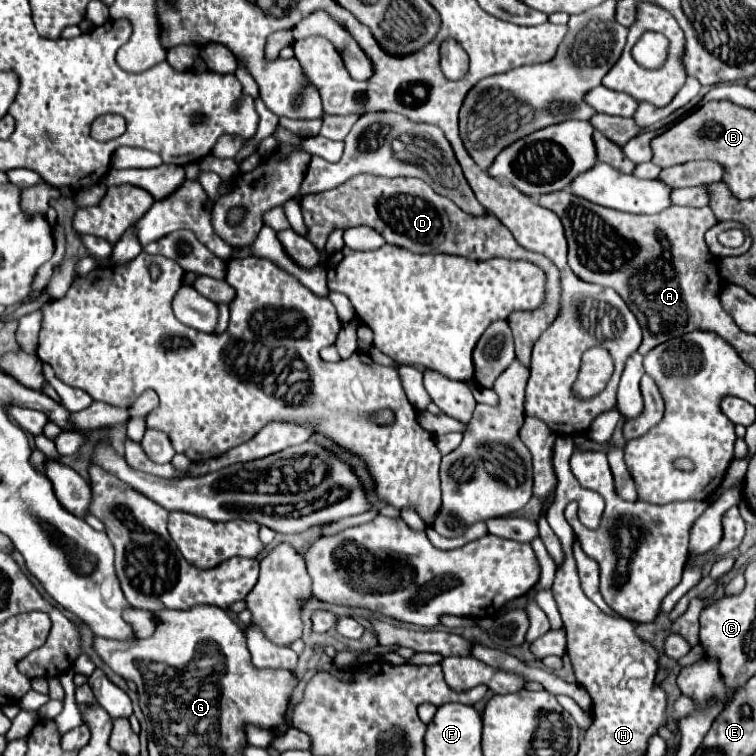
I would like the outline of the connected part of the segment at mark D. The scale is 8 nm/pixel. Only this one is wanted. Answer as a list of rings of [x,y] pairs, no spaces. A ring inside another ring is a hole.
[[[357,175],[345,181],[343,185],[307,195],[301,201],[303,221],[307,225],[307,239],[319,249],[321,263],[327,261],[325,243],[331,231],[349,229],[357,225],[369,225],[385,237],[387,243],[403,247],[411,253],[447,253],[461,255],[473,261],[485,261],[493,257],[505,259],[527,259],[539,265],[547,273],[547,299],[535,311],[515,311],[511,313],[509,327],[515,337],[515,353],[523,365],[531,361],[531,349],[539,335],[559,317],[561,313],[561,283],[559,269],[545,255],[523,249],[511,235],[511,231],[493,215],[473,217],[463,213],[453,201],[437,195],[425,181],[413,177],[377,177],[377,175]]]

